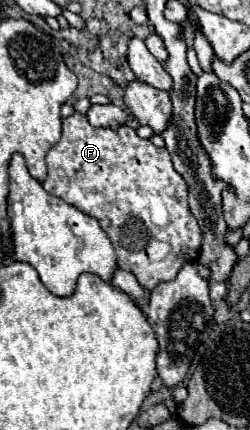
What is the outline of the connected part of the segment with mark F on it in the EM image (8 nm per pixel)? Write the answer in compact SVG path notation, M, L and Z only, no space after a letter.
M74 113L62 121L62 139L48 151L46 165L48 177L42 187L50 195L64 199L82 213L94 217L116 249L118 267L132 273L144 289L152 291L158 283L172 281L182 265L198 261L202 231L188 207L188 185L172 167L170 153L158 149L150 139L140 139L132 127L92 127L86 115Z

